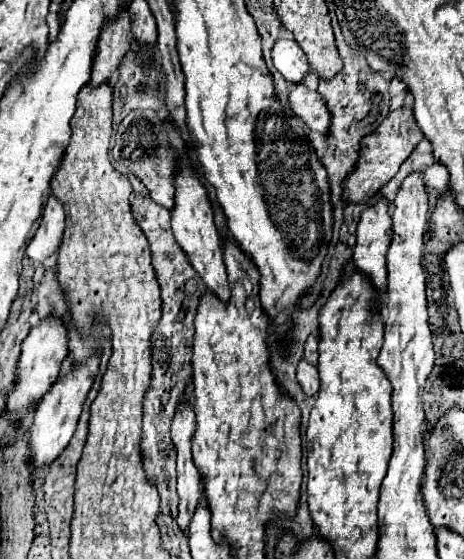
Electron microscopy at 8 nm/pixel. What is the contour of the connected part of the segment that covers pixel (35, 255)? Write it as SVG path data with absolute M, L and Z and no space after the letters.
M50 197L44 207L42 223L26 249L26 257L34 263L44 263L58 251L62 233L64 233L64 209L62 203Z

